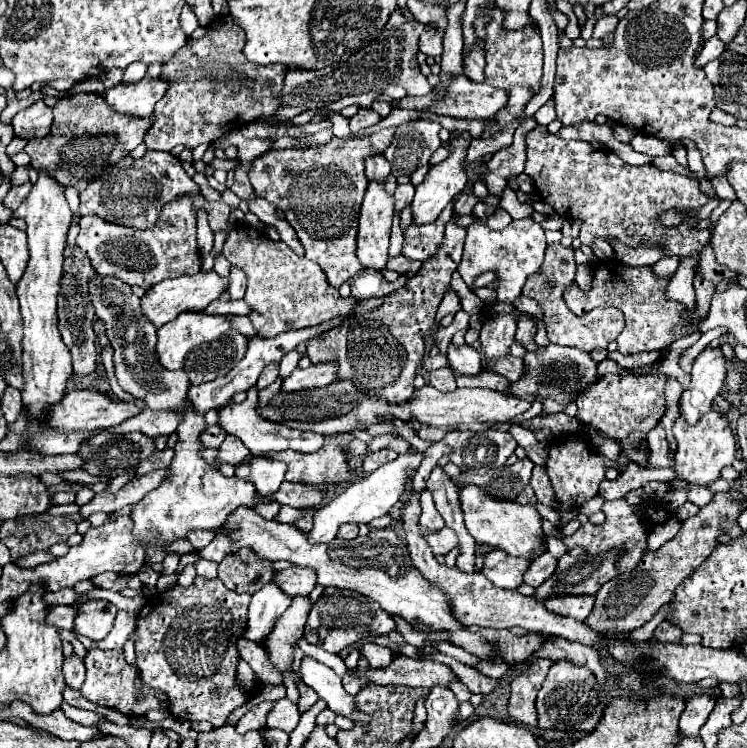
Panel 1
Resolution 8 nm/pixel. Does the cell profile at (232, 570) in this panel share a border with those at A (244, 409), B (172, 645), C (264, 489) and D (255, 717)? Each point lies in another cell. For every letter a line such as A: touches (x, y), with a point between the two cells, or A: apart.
A: apart
B: touches (230, 589)
C: apart
D: apart

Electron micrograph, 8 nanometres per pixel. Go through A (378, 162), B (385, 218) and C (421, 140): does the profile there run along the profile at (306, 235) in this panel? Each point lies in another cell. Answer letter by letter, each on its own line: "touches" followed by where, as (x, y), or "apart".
A: touches (364, 165)
B: touches (357, 227)
C: touches (390, 141)

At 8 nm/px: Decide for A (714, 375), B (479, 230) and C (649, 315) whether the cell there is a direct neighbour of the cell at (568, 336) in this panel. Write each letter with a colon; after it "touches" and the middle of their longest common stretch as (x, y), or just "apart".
A: apart
B: touches (524, 282)
C: touches (592, 309)

